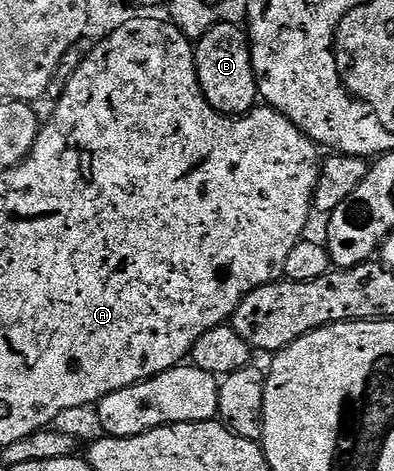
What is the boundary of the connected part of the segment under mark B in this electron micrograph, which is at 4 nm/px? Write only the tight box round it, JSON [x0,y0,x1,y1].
[194,22,259,117]

